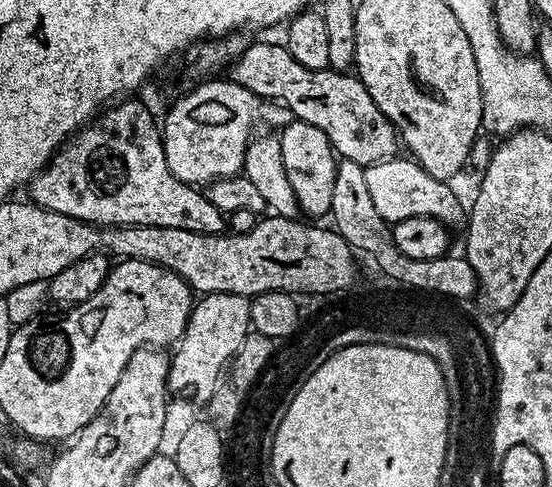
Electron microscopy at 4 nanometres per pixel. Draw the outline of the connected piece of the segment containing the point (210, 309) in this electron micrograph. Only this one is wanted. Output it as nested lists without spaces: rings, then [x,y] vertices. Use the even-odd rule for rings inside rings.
[[[204,294],[191,307],[183,337],[170,355],[167,389],[175,396],[211,397],[227,363],[251,330],[251,298],[246,294]]]

